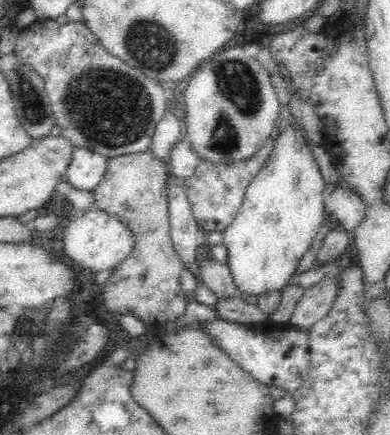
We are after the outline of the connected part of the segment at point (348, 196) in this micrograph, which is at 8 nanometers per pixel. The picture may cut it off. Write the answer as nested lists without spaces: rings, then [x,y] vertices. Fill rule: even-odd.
[[[336,188],[330,195],[324,196],[324,208],[327,213],[332,214],[349,234],[352,234],[358,228],[358,225],[364,220],[368,210],[368,205],[364,203],[359,194],[347,189]]]

